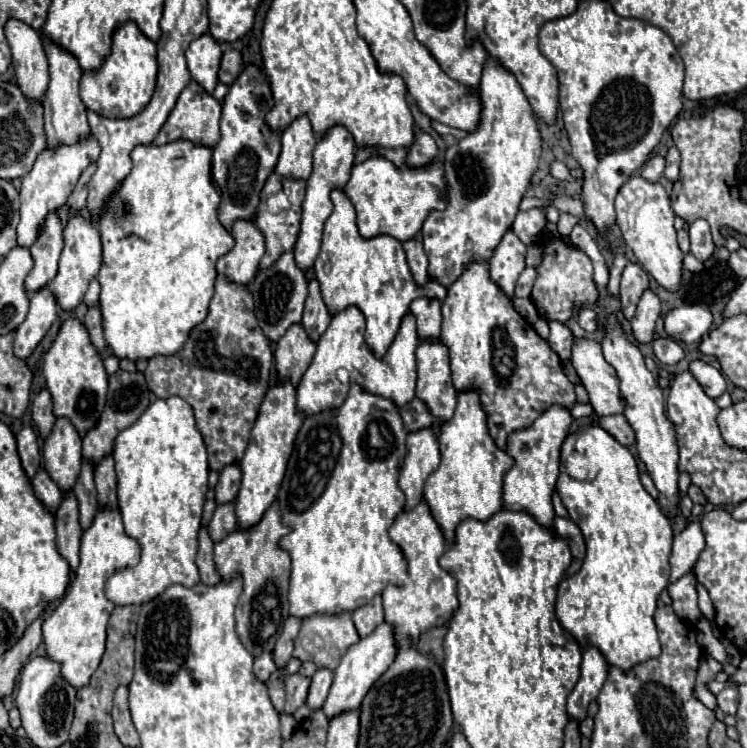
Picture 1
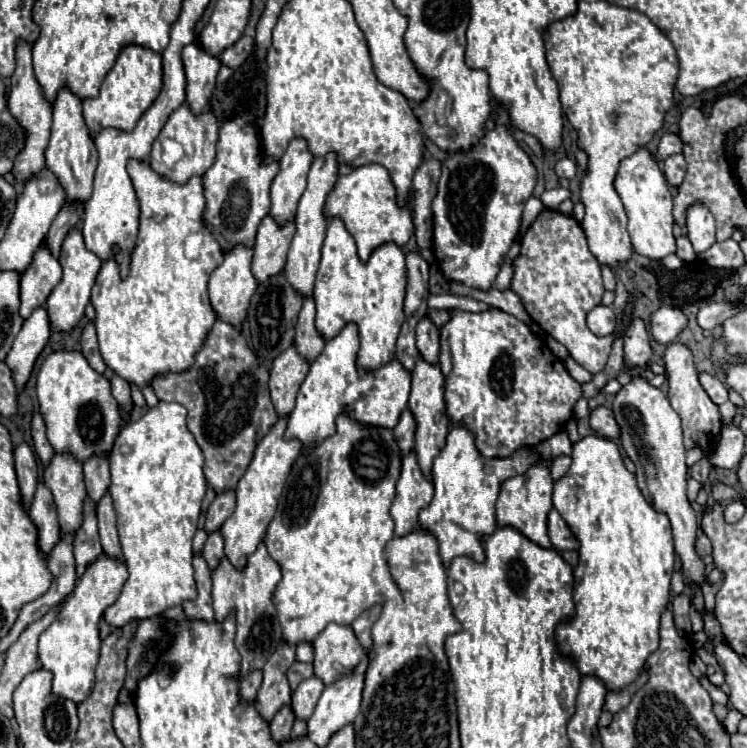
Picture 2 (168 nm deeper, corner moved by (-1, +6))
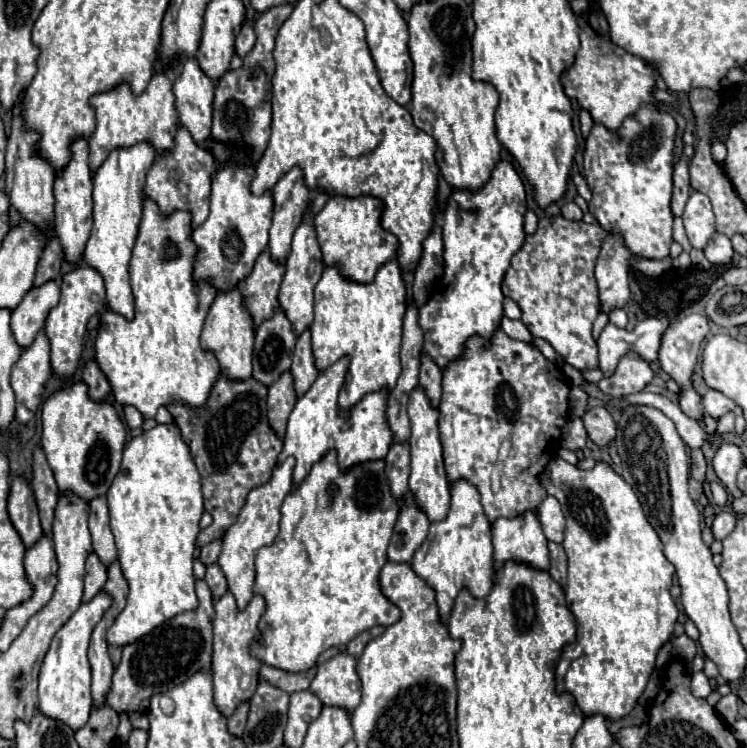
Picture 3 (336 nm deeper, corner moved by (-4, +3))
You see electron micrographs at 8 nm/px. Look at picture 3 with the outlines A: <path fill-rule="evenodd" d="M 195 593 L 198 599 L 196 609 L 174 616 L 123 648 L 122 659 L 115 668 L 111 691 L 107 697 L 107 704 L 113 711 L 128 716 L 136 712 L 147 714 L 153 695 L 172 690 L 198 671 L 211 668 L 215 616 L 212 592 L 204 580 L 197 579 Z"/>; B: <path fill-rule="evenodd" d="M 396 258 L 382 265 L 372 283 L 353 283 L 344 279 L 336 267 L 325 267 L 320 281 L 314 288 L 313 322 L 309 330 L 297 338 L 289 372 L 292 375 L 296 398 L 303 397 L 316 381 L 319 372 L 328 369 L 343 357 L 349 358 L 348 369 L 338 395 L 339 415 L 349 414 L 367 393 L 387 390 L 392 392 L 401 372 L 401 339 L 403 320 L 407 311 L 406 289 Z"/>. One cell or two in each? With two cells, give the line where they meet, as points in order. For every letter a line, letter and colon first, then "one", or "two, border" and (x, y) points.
A: one
B: two, border (309, 330), (311, 353), (315, 367), (319, 371)

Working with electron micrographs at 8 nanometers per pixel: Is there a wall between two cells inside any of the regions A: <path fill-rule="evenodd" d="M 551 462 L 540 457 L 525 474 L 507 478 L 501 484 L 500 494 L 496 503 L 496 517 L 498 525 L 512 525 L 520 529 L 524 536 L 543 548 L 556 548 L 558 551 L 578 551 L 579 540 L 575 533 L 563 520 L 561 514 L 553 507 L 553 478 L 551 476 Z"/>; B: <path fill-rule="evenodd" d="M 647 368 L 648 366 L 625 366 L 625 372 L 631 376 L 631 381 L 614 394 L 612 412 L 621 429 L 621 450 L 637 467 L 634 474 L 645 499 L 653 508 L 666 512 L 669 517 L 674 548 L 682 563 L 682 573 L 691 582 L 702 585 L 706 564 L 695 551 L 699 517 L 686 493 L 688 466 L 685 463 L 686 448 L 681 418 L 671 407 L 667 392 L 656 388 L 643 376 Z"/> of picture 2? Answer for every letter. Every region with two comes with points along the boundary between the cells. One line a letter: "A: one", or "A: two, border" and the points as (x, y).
A: two, border (553, 507), (548, 512), (546, 519), (547, 534), (552, 546)
B: one

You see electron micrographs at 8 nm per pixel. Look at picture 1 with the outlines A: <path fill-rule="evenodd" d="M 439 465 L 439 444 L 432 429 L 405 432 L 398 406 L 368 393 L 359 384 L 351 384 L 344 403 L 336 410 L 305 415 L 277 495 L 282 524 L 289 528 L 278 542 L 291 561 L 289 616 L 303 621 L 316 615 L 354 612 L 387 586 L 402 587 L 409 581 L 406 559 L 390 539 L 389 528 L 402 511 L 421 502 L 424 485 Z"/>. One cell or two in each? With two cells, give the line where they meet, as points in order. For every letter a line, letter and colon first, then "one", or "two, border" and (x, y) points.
A: two, border (407, 433), (404, 445), (405, 454), (397, 480), (397, 486), (404, 497), (404, 509)

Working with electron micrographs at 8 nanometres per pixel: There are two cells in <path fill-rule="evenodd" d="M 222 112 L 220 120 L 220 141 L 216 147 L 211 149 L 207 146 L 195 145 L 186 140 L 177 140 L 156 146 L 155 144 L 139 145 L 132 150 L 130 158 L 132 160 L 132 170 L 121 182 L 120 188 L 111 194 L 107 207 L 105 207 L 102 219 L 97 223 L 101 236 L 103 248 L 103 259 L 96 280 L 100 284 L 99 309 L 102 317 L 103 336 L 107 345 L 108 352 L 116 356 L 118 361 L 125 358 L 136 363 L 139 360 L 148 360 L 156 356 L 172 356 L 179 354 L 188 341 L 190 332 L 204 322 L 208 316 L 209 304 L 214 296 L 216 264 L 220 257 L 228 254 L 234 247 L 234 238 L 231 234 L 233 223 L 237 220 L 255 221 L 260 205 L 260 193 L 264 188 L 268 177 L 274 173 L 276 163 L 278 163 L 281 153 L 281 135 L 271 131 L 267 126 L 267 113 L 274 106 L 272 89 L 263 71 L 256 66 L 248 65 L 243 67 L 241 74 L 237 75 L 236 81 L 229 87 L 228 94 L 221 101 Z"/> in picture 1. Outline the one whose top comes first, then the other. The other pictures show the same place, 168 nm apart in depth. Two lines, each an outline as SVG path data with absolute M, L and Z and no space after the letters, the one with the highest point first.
M256 66L243 67L221 105L221 137L212 151L211 180L220 194L219 222L231 231L237 220L255 221L260 193L280 157L281 135L267 126L267 113L274 106L274 99L266 75Z
M177 140L156 146L155 144L139 145L132 150L130 158L132 160L132 170L121 182L120 188L111 194L107 207L105 207L102 219L97 223L101 236L103 248L103 259L96 280L100 284L99 309L102 317L103 336L108 352L116 356L118 361L125 358L136 363L139 360L148 360L156 356L172 356L179 354L188 341L190 332L204 322L208 316L209 304L214 296L216 264L220 257L228 254L234 247L234 238L231 231L226 230L219 222L218 206L220 204L220 194L215 190L211 180L211 160L213 149L207 146L195 145L186 140Z

